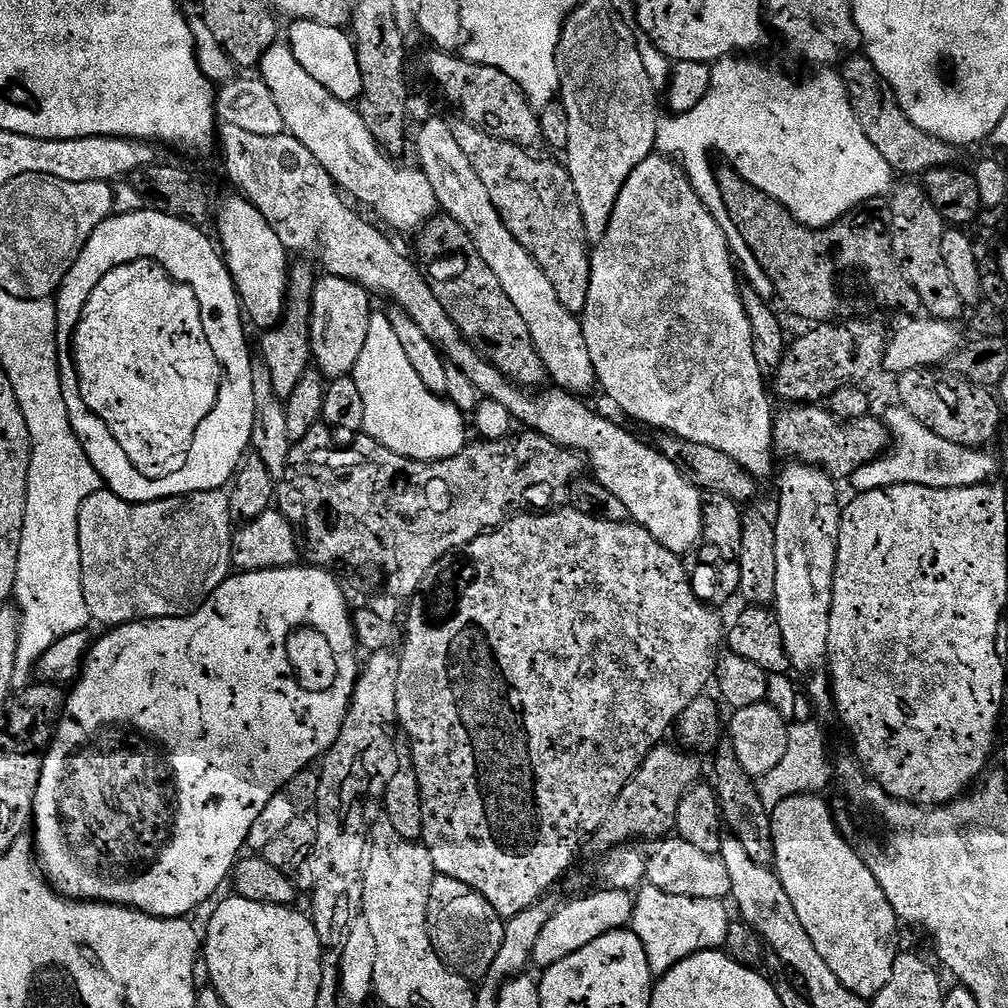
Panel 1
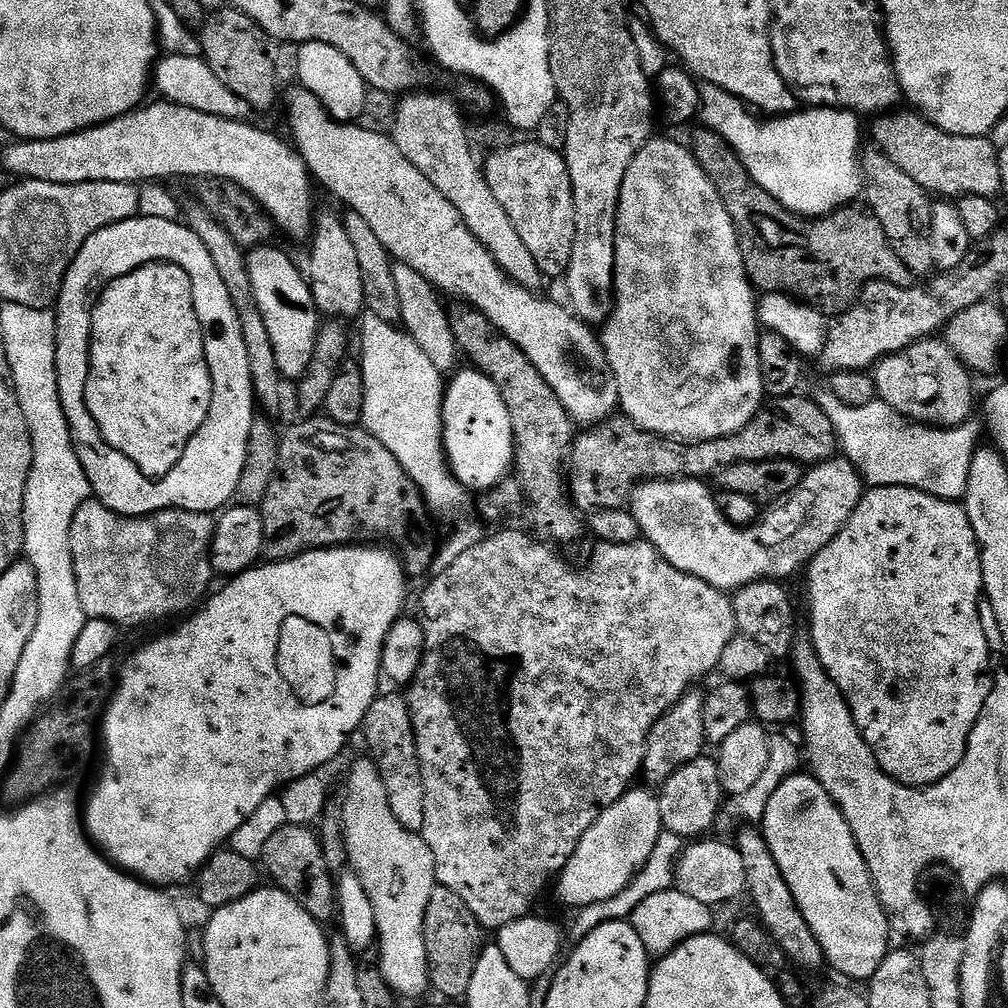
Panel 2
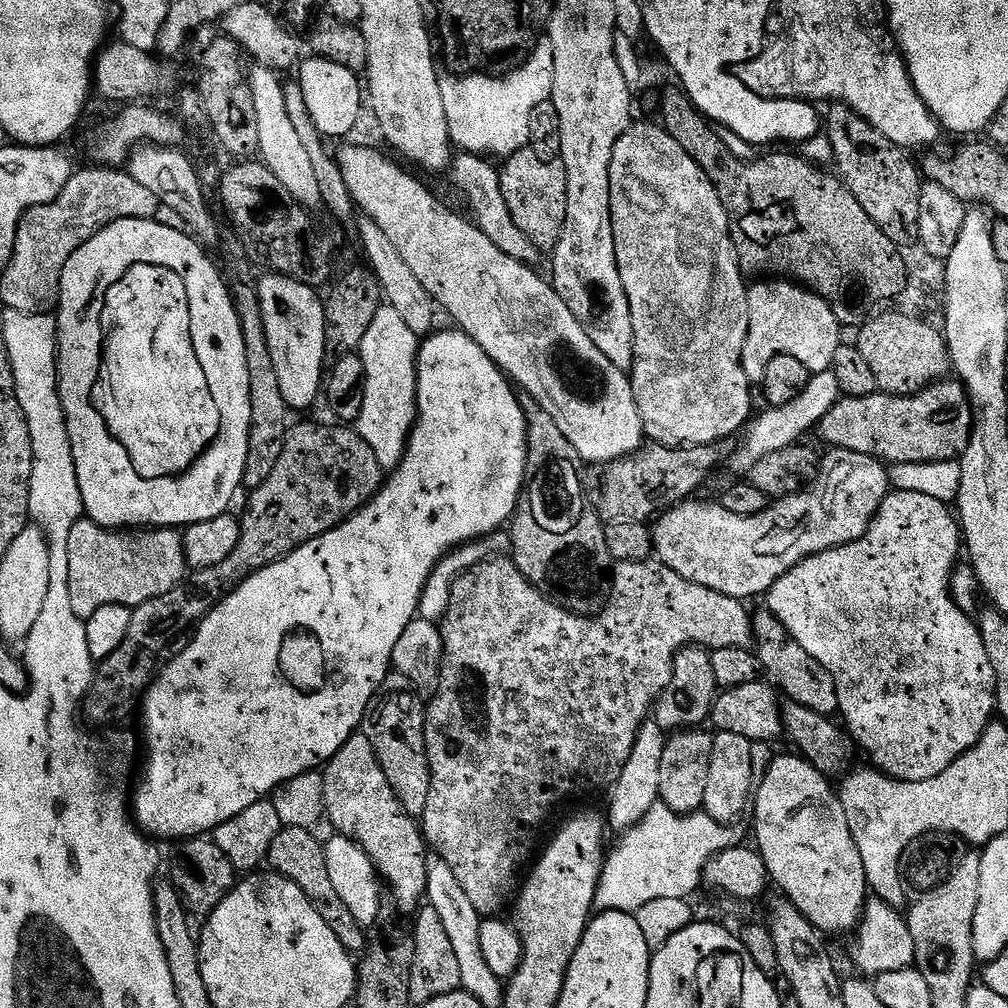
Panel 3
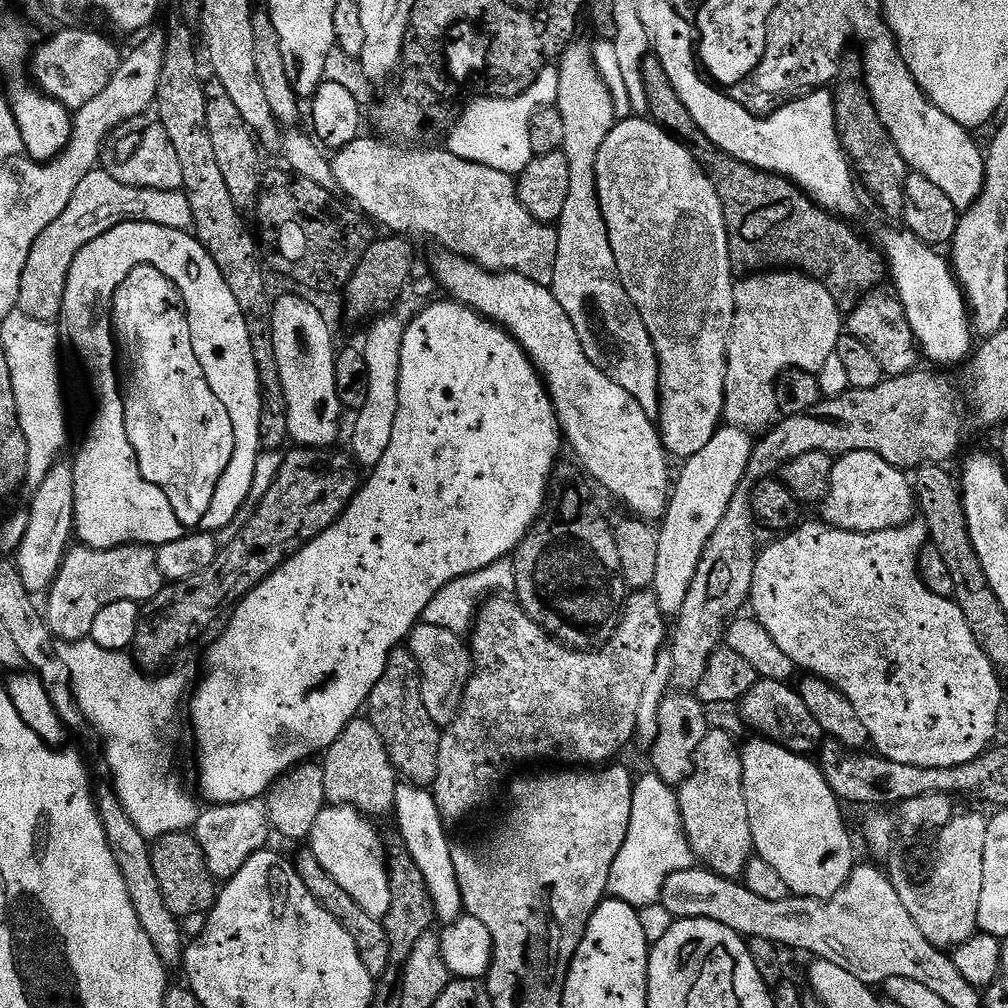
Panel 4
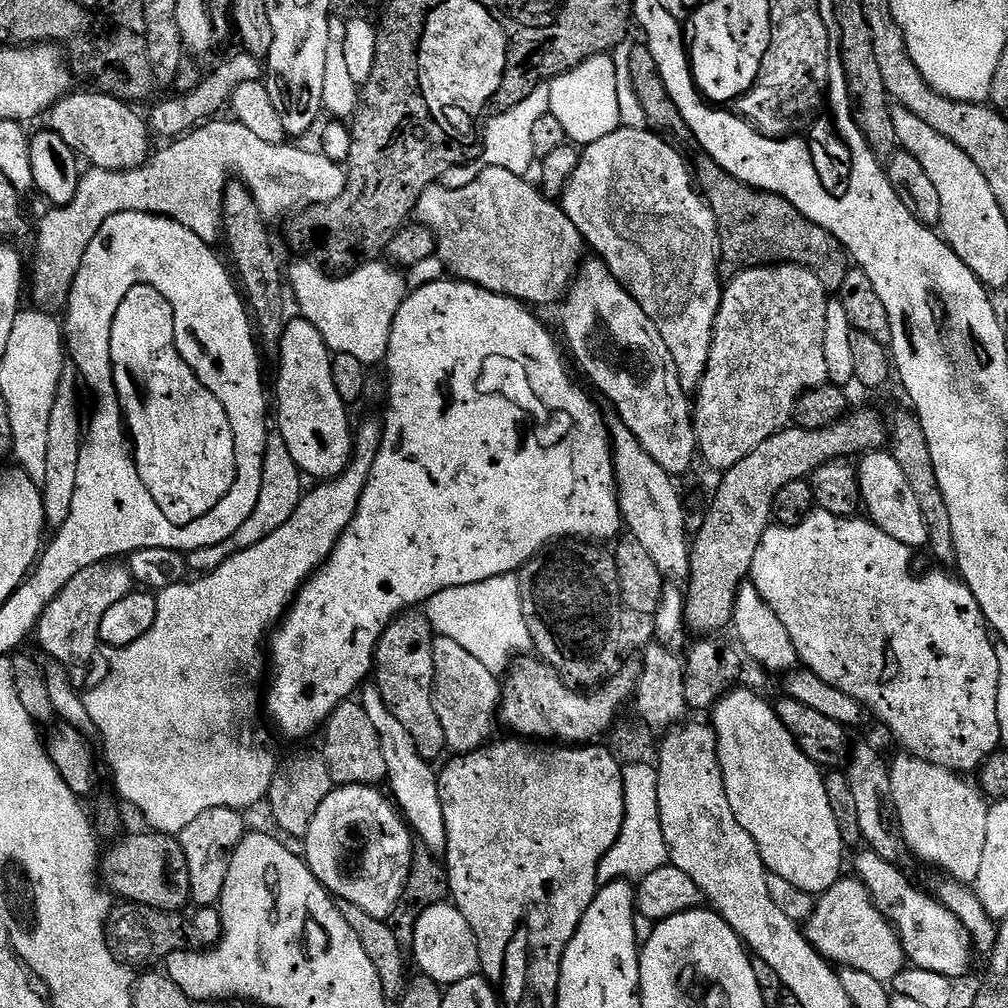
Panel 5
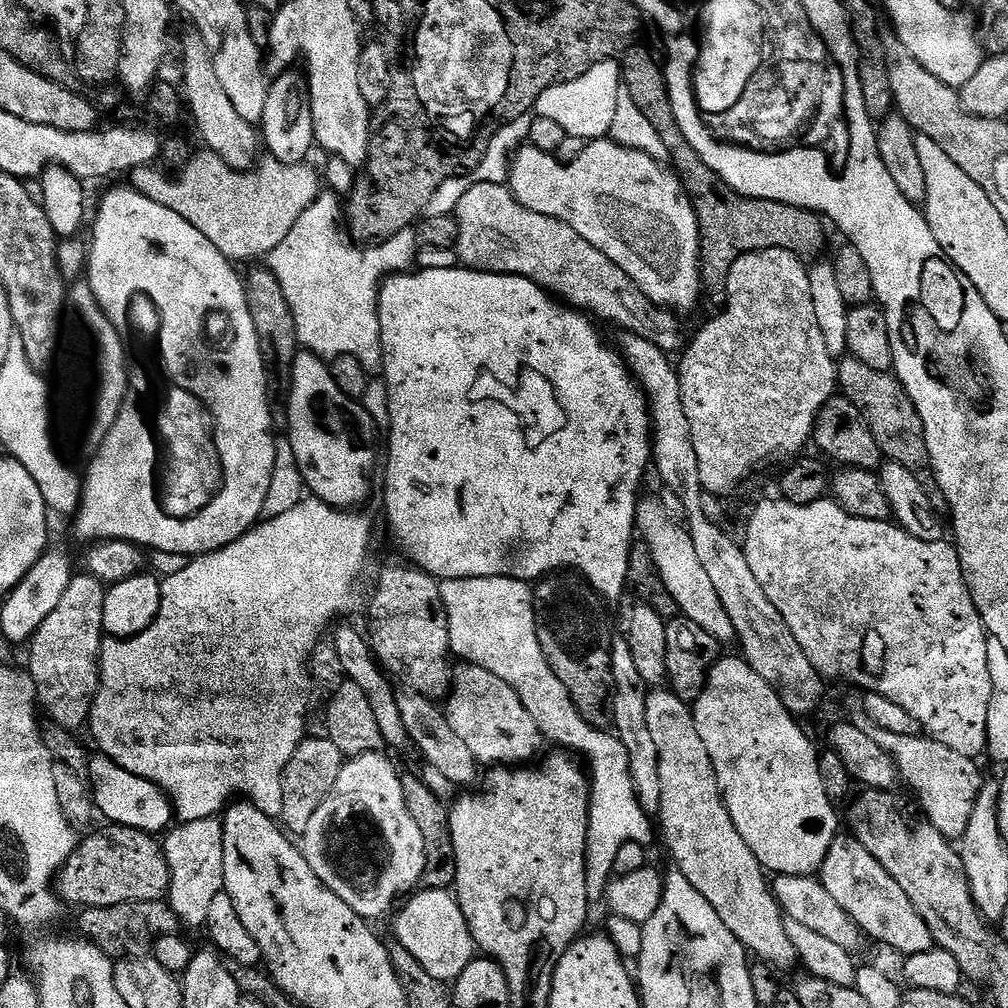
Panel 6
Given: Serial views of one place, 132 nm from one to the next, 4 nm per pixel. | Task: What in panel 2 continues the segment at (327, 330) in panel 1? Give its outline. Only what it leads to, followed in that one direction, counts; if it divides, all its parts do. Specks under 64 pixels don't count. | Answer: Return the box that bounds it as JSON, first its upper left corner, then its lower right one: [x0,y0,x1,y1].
[306,212,365,322]

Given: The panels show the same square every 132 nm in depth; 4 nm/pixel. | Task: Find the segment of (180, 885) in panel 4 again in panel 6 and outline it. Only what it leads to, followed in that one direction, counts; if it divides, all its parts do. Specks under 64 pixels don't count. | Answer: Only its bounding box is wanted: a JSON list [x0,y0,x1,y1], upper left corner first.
[54,826,171,909]

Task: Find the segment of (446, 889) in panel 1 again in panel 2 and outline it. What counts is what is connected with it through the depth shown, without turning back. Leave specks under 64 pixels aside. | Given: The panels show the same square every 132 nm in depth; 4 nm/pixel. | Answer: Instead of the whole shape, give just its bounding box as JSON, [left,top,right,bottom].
[424,887,486,1000]

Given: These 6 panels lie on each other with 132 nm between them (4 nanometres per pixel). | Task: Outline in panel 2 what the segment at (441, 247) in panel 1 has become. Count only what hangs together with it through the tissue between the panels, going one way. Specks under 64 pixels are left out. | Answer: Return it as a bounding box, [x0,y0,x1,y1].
[448,302,582,546]

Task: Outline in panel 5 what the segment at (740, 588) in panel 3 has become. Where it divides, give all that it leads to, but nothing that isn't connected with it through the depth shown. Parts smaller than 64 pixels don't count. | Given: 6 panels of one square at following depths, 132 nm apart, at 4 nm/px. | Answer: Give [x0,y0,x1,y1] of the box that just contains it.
[858,450,928,550]

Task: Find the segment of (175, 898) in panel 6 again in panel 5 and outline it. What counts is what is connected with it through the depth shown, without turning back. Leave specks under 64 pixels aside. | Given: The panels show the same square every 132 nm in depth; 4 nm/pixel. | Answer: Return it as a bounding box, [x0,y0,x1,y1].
[178,808,246,906]

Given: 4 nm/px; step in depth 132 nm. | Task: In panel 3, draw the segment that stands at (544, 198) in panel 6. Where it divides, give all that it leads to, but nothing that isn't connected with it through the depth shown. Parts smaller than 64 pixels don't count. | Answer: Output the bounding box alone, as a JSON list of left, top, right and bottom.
[610,124,754,448]

